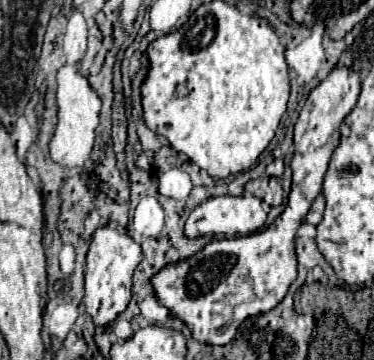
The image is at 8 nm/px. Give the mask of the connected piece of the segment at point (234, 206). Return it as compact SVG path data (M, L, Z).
M217 196L209 198L207 202L199 204L187 218L185 224L185 236L187 238L199 238L199 236L225 236L225 238L235 238L235 236L245 236L259 232L267 220L267 210L263 208L263 202L257 196Z

